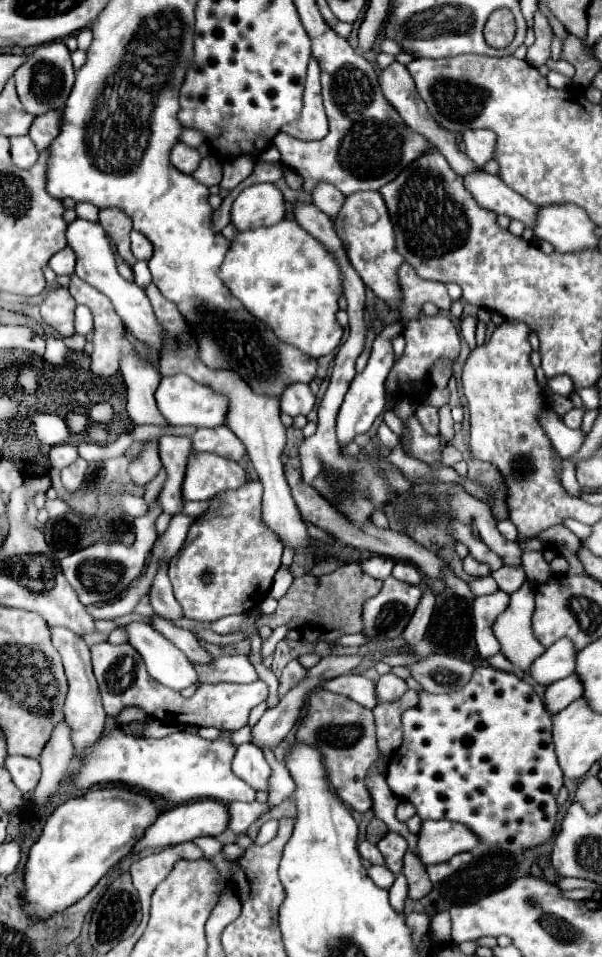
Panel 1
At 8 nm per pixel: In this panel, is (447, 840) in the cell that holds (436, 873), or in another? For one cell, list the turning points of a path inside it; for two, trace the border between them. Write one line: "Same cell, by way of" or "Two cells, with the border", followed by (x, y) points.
Two cells, with the border (426, 866), (435, 863), (444, 863), (445, 861), (449, 861), (451, 857), (454, 857), (459, 853), (475, 851)

